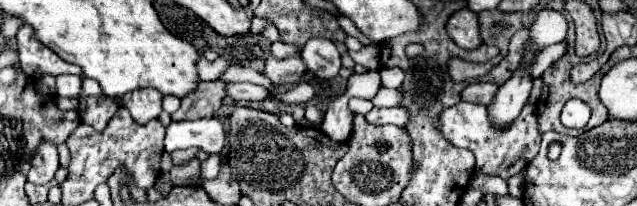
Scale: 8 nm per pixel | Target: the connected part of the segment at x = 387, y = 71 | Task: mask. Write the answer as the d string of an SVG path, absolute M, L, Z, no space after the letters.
M382 67L380 77L382 77L382 87L398 89L404 81L404 71L398 69L398 67Z

